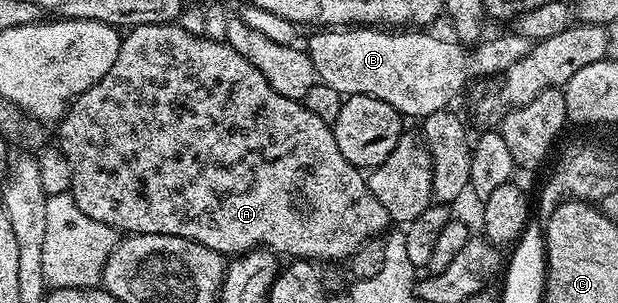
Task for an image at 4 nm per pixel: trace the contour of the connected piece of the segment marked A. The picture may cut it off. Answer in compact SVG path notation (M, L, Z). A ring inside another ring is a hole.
M176 22L132 27L123 36L117 62L113 62L105 78L71 101L65 115L58 121L59 152L67 159L67 168L71 171L69 195L77 202L77 206L81 206L89 218L97 218L97 222L105 222L120 233L180 236L218 252L224 258L242 256L244 252L270 250L283 258L312 262L346 261L355 253L357 246L361 246L361 242L382 237L392 227L392 218L385 206L373 198L373 190L369 190L367 185L367 176L350 164L341 150L337 150L337 138L332 125L317 118L317 114L308 110L306 103L290 100L275 92L262 74L228 43L208 39L203 34L194 36L181 25Z

